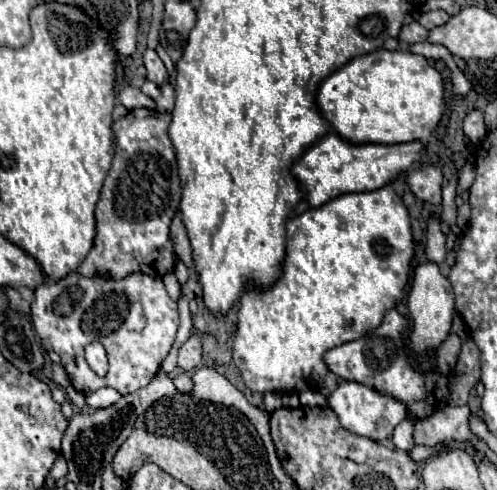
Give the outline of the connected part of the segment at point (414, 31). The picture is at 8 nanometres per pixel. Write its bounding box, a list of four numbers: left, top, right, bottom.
[399,23,429,43]

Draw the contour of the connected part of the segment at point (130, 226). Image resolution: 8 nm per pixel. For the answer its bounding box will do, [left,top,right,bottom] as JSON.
[77,109,181,279]

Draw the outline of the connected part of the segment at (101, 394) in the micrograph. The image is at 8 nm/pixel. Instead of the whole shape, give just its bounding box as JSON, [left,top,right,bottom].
[85,387,121,409]

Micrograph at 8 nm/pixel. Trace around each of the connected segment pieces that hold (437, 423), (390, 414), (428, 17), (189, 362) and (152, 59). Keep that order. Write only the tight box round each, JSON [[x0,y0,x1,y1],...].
[[415,405,475,453],[329,381,407,441],[419,11,451,29],[177,335,201,373],[143,49,167,85]]

